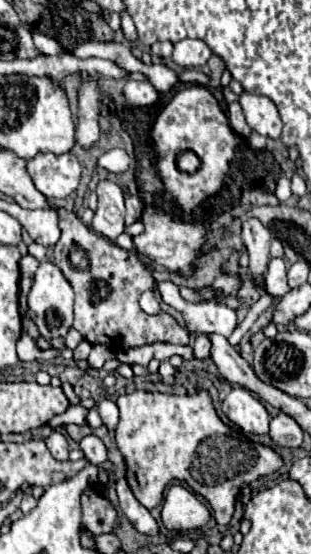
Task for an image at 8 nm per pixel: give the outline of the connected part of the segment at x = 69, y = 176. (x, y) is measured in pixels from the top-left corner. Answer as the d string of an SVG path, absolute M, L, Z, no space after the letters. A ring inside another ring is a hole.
M41 153L27 161L27 171L35 187L49 199L69 197L81 181L81 165L73 153Z

